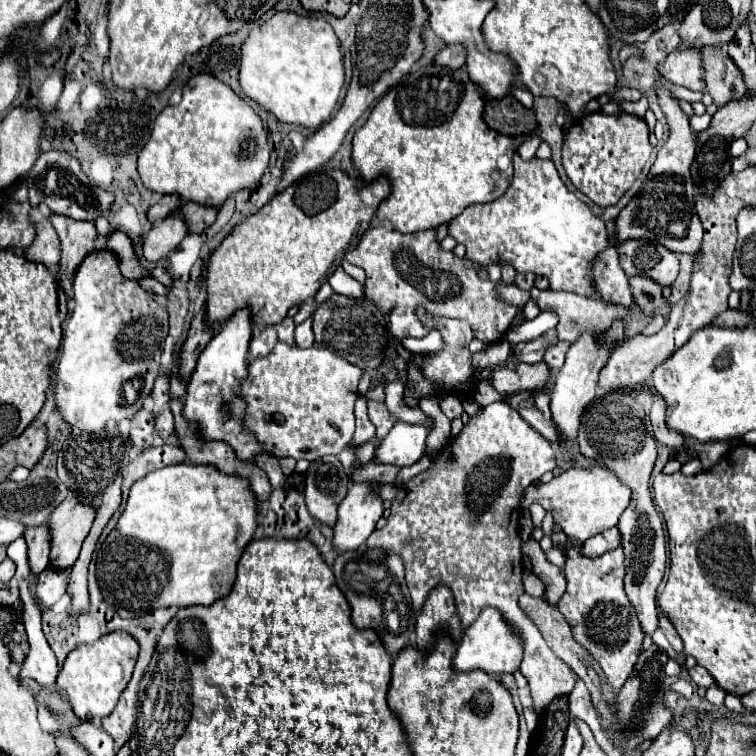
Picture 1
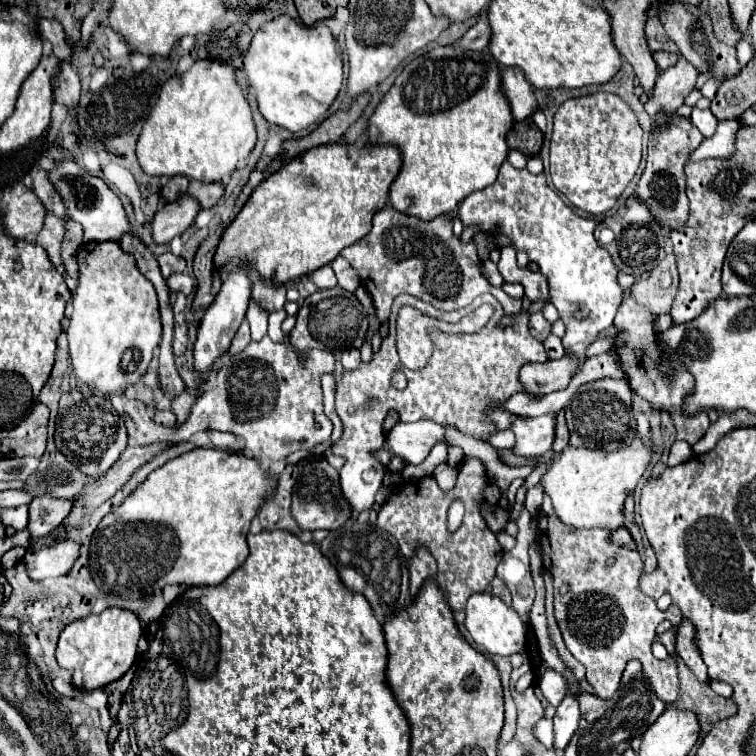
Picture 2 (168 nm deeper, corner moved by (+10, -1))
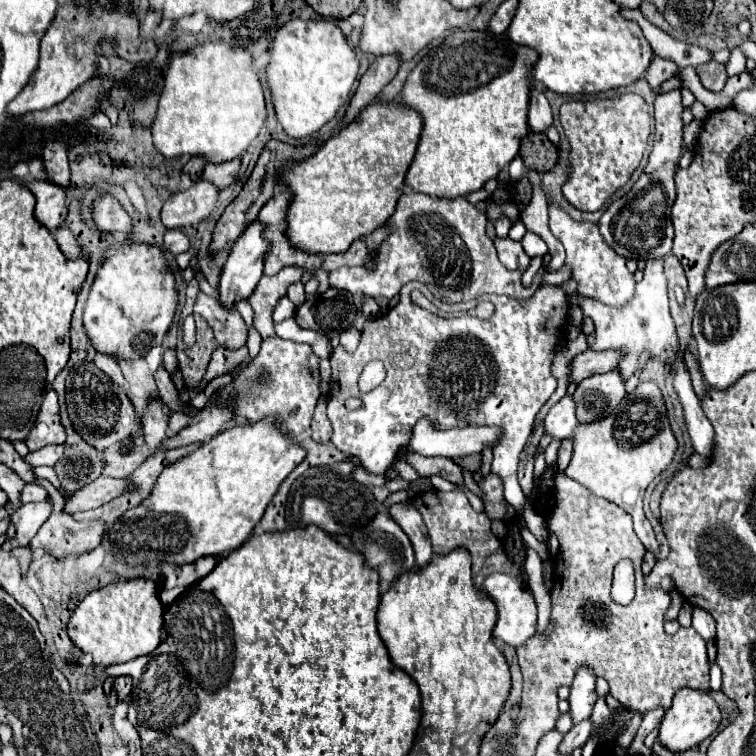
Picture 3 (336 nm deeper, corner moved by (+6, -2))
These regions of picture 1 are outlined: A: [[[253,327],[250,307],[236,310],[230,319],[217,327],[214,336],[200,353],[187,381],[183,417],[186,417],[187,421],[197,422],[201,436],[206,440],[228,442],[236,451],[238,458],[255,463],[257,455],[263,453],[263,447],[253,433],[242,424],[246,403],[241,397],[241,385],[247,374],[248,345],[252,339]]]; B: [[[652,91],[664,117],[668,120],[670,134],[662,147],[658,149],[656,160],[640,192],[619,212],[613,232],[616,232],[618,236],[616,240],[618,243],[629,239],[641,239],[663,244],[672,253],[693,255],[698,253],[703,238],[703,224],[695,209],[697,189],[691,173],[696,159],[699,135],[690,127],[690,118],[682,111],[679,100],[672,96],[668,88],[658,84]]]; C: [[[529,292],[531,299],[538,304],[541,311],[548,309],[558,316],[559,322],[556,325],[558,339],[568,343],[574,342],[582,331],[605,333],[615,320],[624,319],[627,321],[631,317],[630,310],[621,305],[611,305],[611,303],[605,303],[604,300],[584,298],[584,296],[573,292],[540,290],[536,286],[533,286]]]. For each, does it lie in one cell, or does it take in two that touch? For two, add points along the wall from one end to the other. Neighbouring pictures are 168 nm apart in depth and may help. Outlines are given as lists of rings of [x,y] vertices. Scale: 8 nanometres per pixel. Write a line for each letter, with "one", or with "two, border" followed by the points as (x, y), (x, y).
A: one
B: one
C: one

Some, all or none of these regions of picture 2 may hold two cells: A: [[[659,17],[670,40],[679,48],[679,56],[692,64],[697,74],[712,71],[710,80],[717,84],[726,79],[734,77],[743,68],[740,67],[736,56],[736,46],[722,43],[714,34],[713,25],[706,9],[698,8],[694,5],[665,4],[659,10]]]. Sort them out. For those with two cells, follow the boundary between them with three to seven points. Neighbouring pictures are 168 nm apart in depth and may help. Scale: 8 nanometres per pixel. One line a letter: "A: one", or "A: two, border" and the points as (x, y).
A: one

